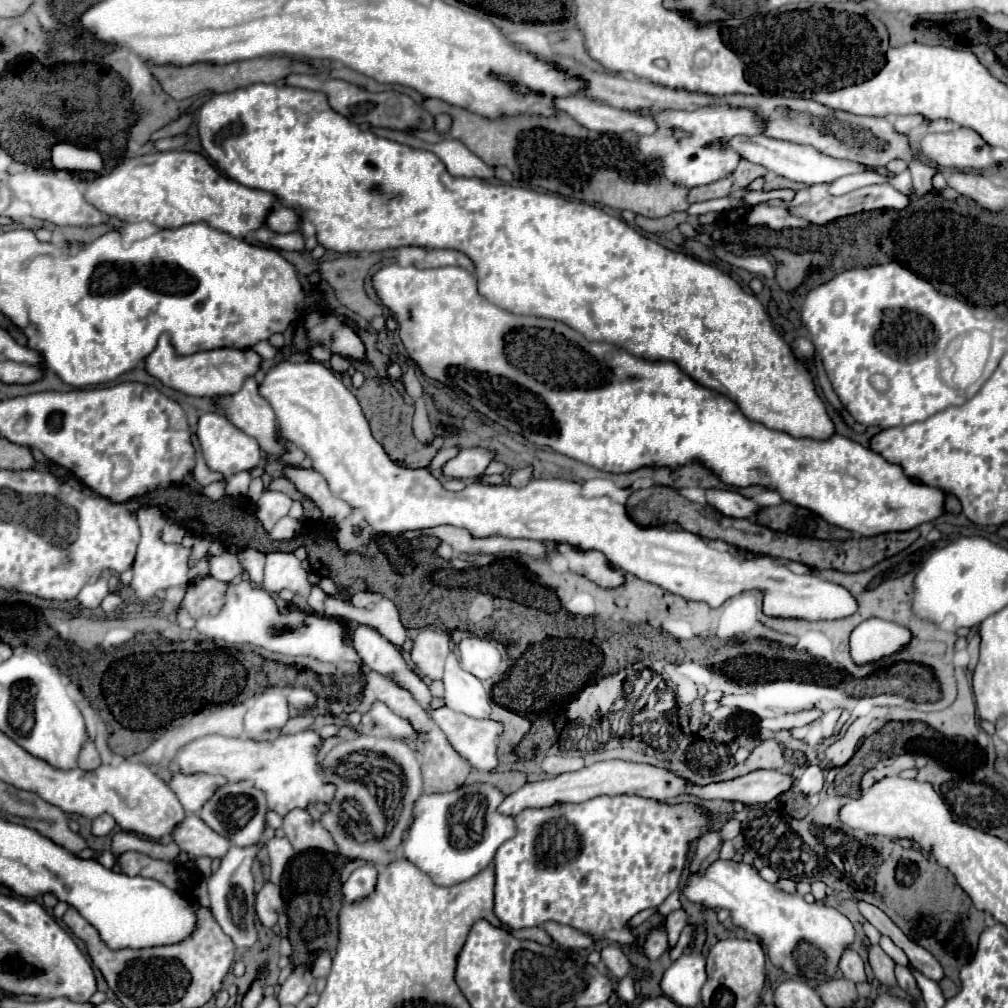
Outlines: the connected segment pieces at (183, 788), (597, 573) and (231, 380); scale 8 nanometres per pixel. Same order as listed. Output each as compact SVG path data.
M176 772L170 780L170 788L176 792L180 804L188 814L198 812L212 798L212 794L224 784L228 784L224 776L210 776L210 774L180 776L180 772Z
M560 544L558 552L568 560L572 572L582 574L602 588L616 588L624 582L622 570L614 570L600 552L584 552L584 556L576 556L576 552L564 552L564 548L572 548L570 544Z
M168 336L160 338L160 344L156 346L156 352L146 358L146 370L158 378L162 384L180 390L190 396L224 396L224 392L236 392L240 384L244 384L244 376L254 376L260 366L260 356L254 350L234 350L234 348L222 348L222 350L208 350L208 352L196 352L192 356L176 356L172 352L172 344L168 344Z

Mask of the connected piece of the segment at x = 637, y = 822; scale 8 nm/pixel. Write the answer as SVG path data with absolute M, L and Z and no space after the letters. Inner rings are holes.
M598 796L592 798L584 804L554 804L552 808L540 808L540 810L528 810L520 812L516 820L516 836L506 840L494 858L494 868L496 868L496 900L494 900L494 912L502 924L508 928L530 928L530 926L542 926L548 920L554 920L558 924L568 924L572 928L578 928L596 940L614 940L620 944L630 944L634 942L632 932L626 928L626 922L640 910L644 908L656 908L660 906L680 884L680 874L686 864L686 854L690 850L690 844L694 838L702 836L704 830L710 826L712 816L704 812L702 808L694 804L676 804L676 806L666 806L650 798L640 798L640 796Z

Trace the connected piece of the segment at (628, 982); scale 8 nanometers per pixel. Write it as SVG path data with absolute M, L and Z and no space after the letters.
M630 974L625 976L624 980L620 980L620 982L618 982L616 992L618 992L618 996L620 996L620 1000L622 1000L622 1002L626 1002L626 1004L634 1002L636 992L634 992L634 980Z

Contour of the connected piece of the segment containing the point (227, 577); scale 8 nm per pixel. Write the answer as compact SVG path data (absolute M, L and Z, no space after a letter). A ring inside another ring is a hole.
M222 554L216 558L212 556L210 566L212 566L212 570L216 570L214 578L220 582L226 582L226 584L232 582L240 572L240 564L238 564L238 558L234 554Z

